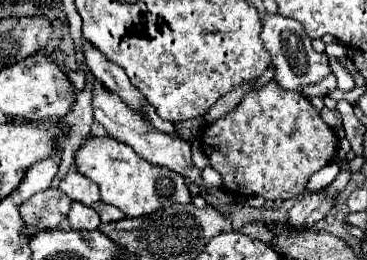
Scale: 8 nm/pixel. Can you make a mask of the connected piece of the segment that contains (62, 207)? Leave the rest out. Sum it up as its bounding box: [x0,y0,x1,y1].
[19,189,71,229]

